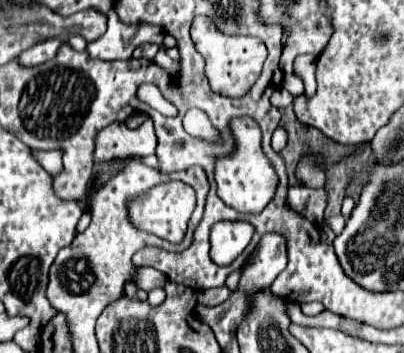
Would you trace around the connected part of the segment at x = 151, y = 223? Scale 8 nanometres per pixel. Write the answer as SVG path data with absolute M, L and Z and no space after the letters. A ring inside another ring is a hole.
M171 180L167 184L159 184L155 188L151 188L151 192L147 192L145 196L139 196L137 202L133 200L129 204L129 214L137 228L141 228L145 232L153 232L155 236L161 236L169 242L179 242L179 238L183 238L183 234L187 230L187 220L193 214L193 208L195 208L193 188L183 182Z

